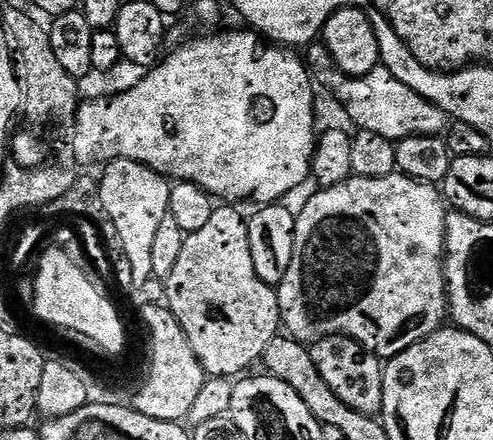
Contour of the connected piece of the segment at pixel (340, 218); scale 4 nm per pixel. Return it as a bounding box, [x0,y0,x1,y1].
[277,173,449,359]

